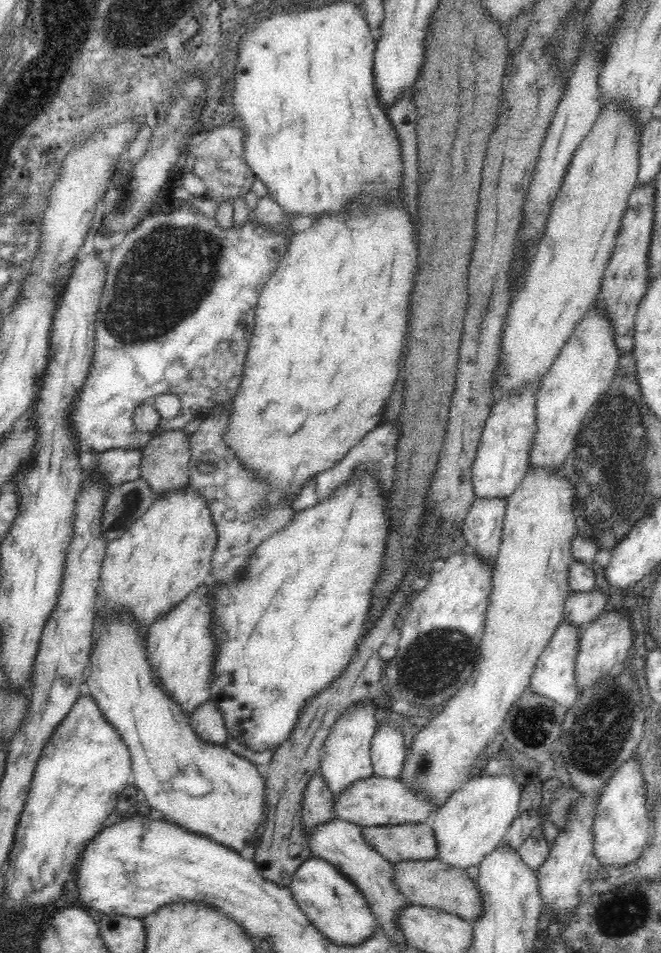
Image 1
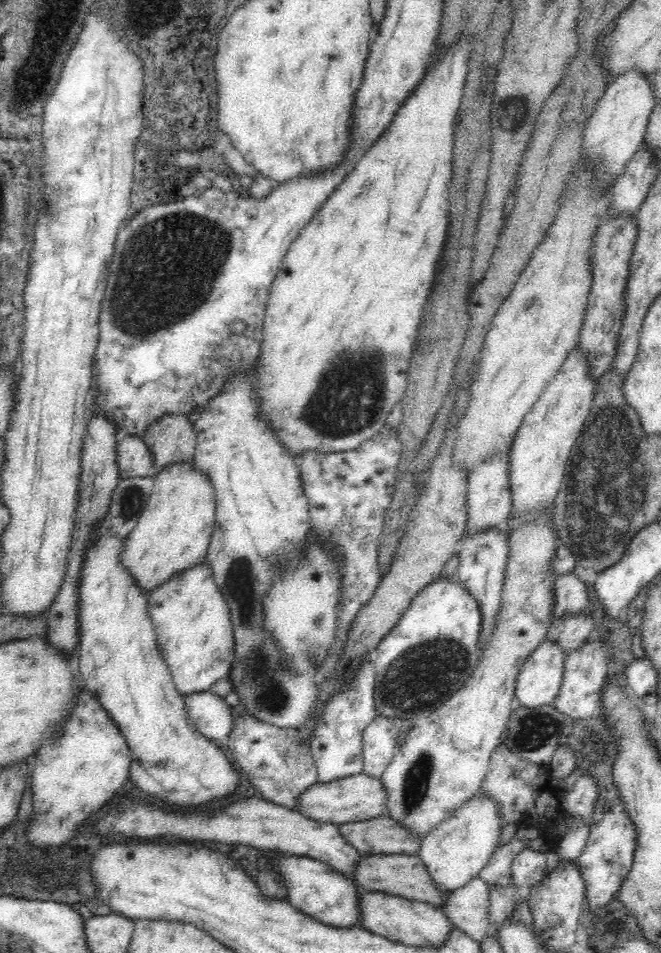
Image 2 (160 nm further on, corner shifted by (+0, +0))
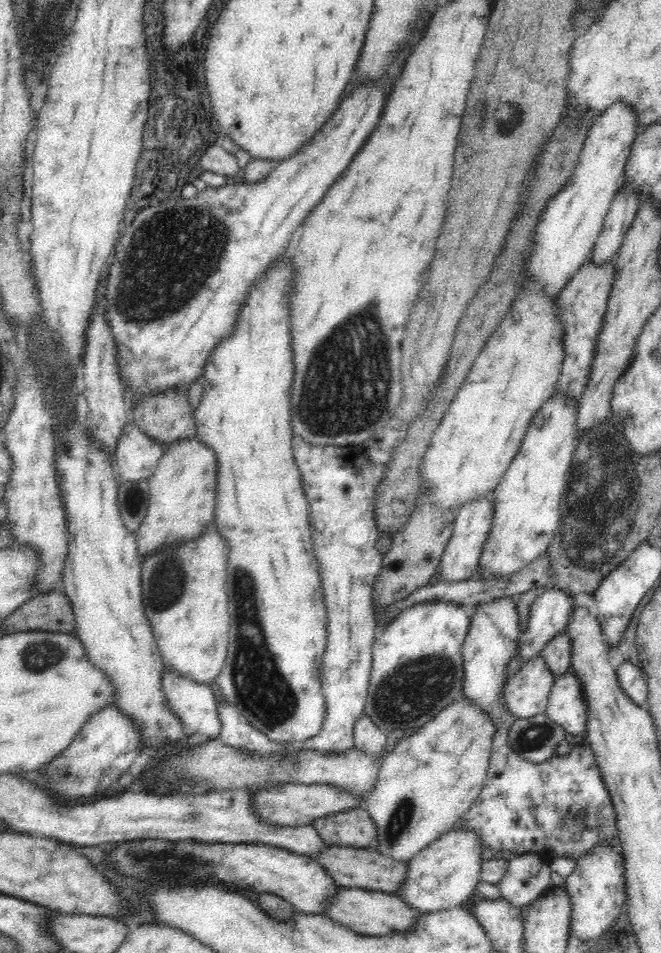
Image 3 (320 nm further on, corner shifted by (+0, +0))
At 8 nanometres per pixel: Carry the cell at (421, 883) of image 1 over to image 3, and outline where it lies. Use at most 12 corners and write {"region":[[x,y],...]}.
{"region":[[327,845],[312,859],[339,887],[396,892],[408,863]]}

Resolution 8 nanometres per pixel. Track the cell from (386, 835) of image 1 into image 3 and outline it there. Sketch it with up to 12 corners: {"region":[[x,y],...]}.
{"region":[[362,806],[311,825],[328,845],[376,848],[376,825]]}

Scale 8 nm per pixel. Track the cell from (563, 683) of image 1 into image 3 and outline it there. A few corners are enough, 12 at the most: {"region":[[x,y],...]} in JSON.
{"region":[[540,655],[503,690],[514,718],[544,713],[554,675]]}

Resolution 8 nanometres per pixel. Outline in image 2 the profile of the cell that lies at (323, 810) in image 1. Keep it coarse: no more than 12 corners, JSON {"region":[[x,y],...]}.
{"region":[[239,713],[225,743],[262,798],[319,782],[297,730]]}

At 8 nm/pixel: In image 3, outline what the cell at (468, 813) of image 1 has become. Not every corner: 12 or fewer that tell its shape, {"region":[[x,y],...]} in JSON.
{"region":[[454,828],[409,860],[408,908],[456,907],[483,863],[476,832]]}

